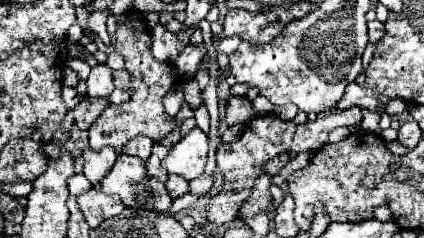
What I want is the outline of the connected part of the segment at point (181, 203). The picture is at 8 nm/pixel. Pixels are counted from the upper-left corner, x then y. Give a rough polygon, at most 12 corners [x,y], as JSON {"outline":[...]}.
{"outline":[[188,192],[173,201],[169,212],[163,216],[173,216],[182,209],[197,202],[199,195]]}

